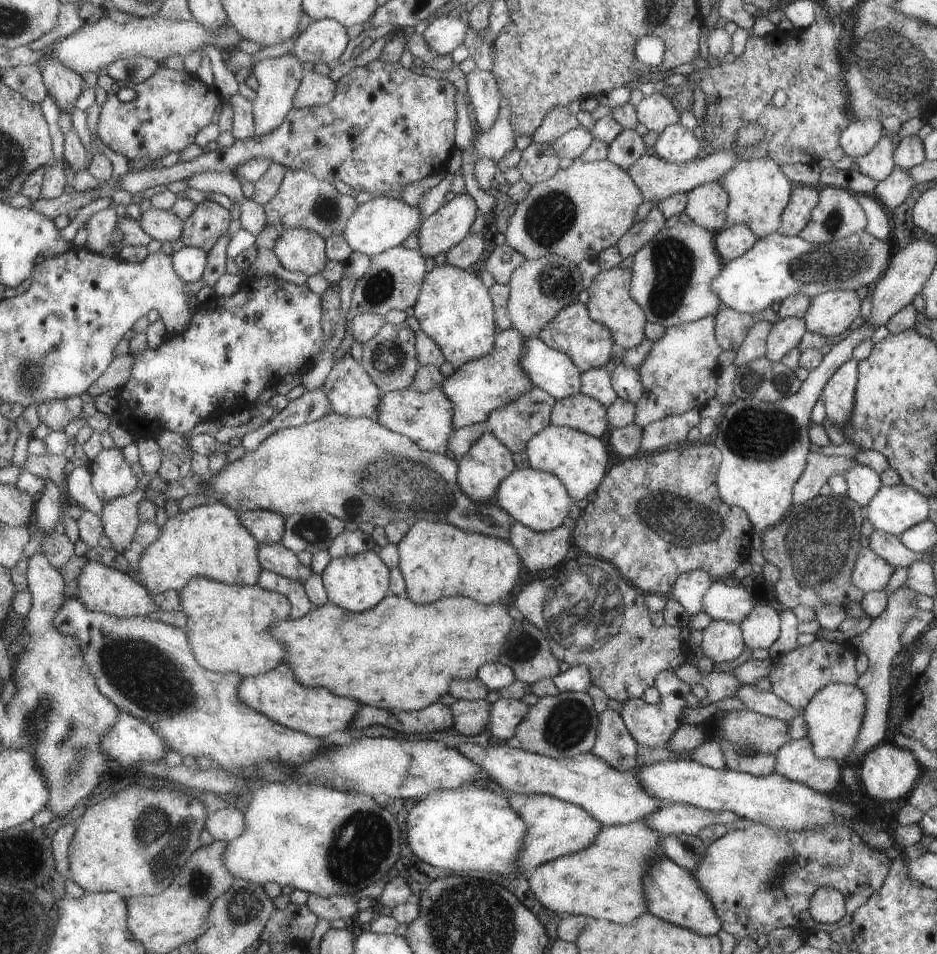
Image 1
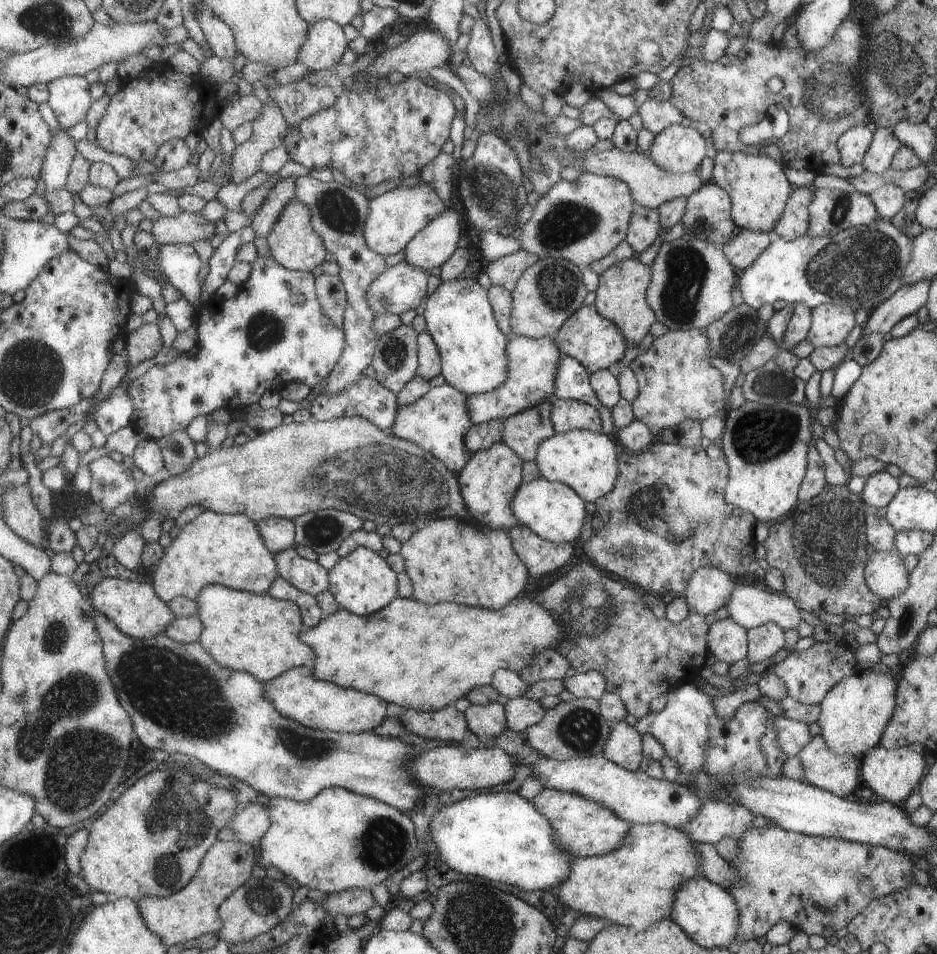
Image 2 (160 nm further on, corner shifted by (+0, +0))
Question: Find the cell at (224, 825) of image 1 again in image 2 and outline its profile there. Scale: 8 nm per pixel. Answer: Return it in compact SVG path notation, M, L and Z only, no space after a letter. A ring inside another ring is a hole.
M251 803L234 816L227 828L232 830L235 840L253 844L267 834L271 825L268 806Z

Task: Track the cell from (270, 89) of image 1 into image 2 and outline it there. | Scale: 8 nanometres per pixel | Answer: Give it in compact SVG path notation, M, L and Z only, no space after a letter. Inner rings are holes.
M270 94L263 114L252 124L253 134L232 154L231 183L241 184L262 170L263 157L274 148L285 145L288 122L280 104Z

